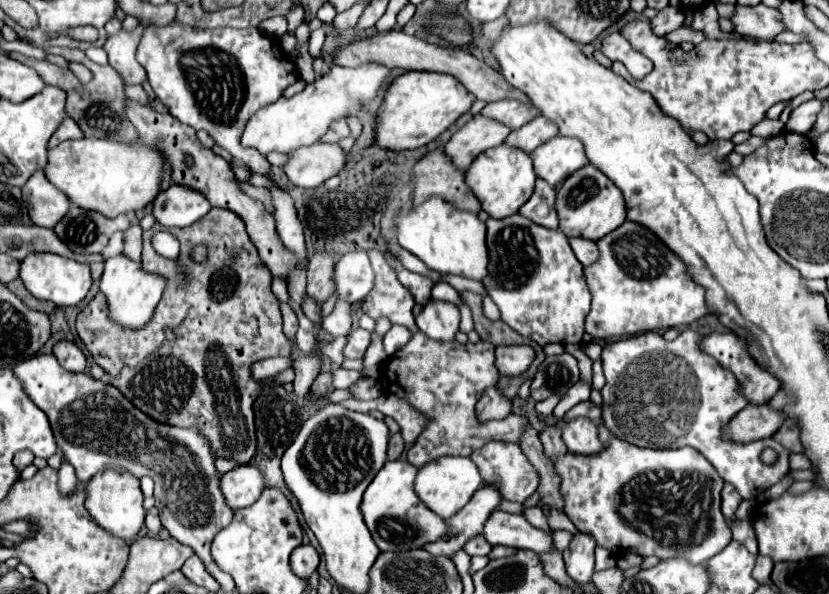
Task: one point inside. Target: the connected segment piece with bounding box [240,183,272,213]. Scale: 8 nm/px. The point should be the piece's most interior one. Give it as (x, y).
(262, 194)

